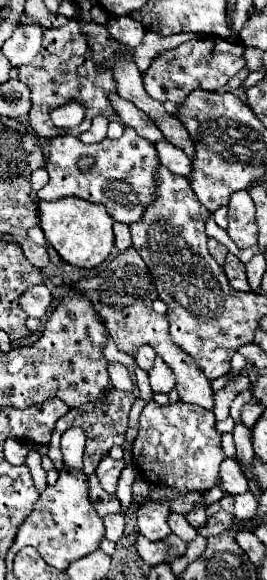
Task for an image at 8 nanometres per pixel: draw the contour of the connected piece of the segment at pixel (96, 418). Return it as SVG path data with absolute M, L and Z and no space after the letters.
M110 390L106 394L102 394L98 400L94 402L88 402L84 406L78 406L78 408L72 408L64 418L60 418L56 422L56 428L52 433L50 444L48 444L47 455L52 458L52 462L56 467L56 470L64 470L64 460L62 460L62 454L60 454L60 436L66 428L72 428L72 426L78 426L82 428L86 434L88 434L88 440L85 444L85 452L83 456L83 468L82 471L86 478L90 478L98 466L98 462L102 460L104 454L110 452L112 446L122 446L124 444L124 432L128 428L128 412L134 404L134 394L128 394L128 392L120 392L120 390Z

